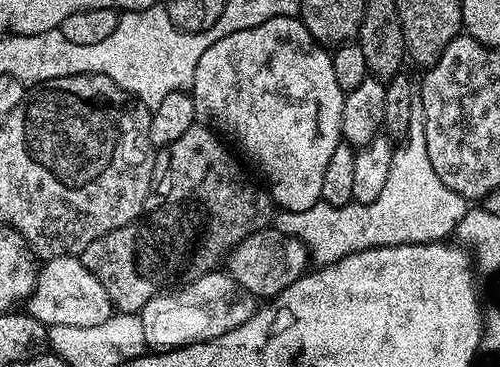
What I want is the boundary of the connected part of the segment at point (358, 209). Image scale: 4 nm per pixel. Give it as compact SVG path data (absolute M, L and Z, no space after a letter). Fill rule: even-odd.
M412 123L407 128L403 144L396 148L393 155L393 167L389 167L385 191L381 191L373 203L330 205L321 199L309 207L309 211L282 214L283 232L297 238L307 248L310 260L314 264L316 261L316 266L332 265L345 259L345 255L378 245L424 245L450 238L456 232L468 211L468 201L457 195L457 191L449 191L449 187L437 179L437 171L433 171L433 163L429 163L429 151L425 151L425 131L422 127Z

